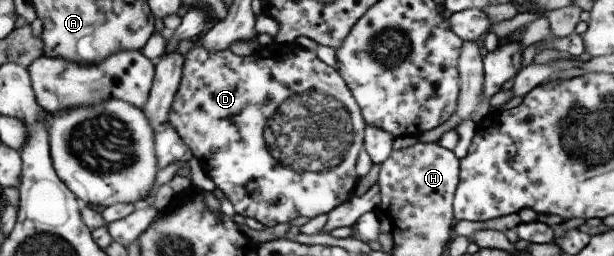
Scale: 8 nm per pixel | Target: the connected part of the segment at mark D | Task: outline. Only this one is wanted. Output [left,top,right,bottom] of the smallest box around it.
[169,38,366,227]

